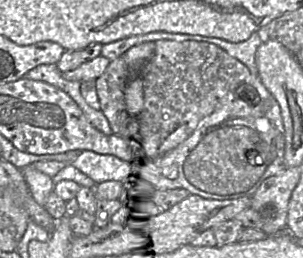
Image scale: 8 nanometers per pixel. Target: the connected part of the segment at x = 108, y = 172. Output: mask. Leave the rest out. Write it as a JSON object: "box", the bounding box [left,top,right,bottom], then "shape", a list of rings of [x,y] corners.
{"box":[71,32,286,200],"shape":[[[151,32],[102,44],[100,55],[112,61],[135,45],[158,40],[197,41],[217,45],[248,67],[251,73],[249,84],[254,86],[252,94],[251,90],[245,90],[245,86],[239,86],[235,92],[229,91],[221,100],[221,105],[183,143],[165,155],[152,156],[142,161],[124,161],[113,155],[88,150],[81,151],[71,165],[90,177],[95,184],[123,182],[129,176],[147,176],[156,178],[166,188],[184,188],[190,194],[216,200],[253,195],[266,178],[286,170],[285,131],[280,106],[262,83],[256,65],[256,51],[262,44],[258,33],[253,33],[243,42],[233,43],[208,36]]]}

